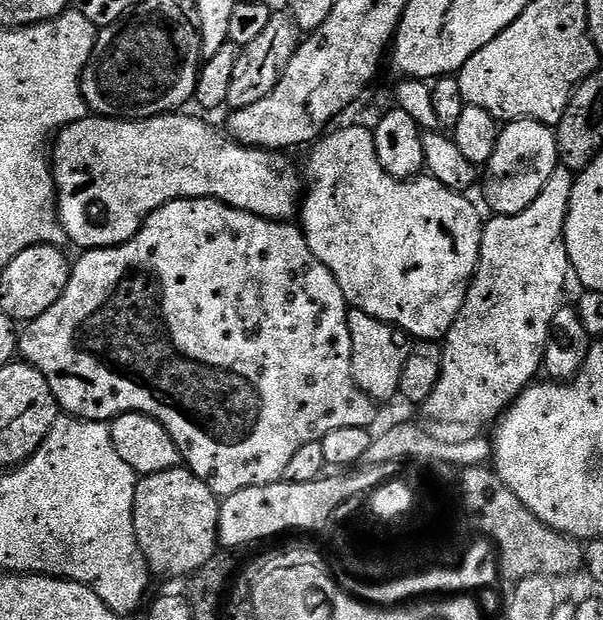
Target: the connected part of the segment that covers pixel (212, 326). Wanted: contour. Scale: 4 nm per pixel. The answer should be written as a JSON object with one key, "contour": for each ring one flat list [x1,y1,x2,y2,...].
{"contour":[[176,199,159,209,155,209,155,213,151,213,151,217,147,217,147,221,139,229,139,233,135,233,135,237,131,237,126,243,120,243,117,247,95,247,86,250,82,255,85,256,78,263,76,260,72,264,69,284,63,293,63,297,59,297,59,301,55,301,55,305,51,305,51,309,47,309,47,313,43,313,40,317,34,319,19,335,20,358,33,366,47,379,54,397,57,398,60,410,66,416,83,419,90,423,103,423,116,419,118,415,126,411,138,411,141,415,149,415,152,419,158,419,163,425,163,429,167,429,167,433,171,433,184,466,192,471,195,477,203,480,218,497,228,497,248,487,266,487,269,483,282,482,287,465,291,461,291,456,297,450,303,449,303,445,321,442,321,439,327,437,327,433,332,433,334,429,347,429,348,427,372,428,374,426,373,422,376,421,377,410,379,410,378,404,367,393,363,393,357,388,357,382,351,369,351,329,349,328,351,308,349,302,345,299,343,289,339,289,339,281,335,281,331,269,327,269,327,265,323,265,323,261,319,261,319,257,315,257,315,253,311,253,311,249,305,240,305,233,300,226,289,221,264,219,258,215,235,209,226,203,221,203,218,199]]}

